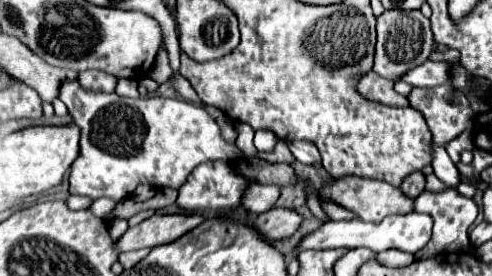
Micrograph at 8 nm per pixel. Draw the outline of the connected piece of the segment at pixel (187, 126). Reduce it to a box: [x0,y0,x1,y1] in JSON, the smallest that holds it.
[59,80,241,202]

